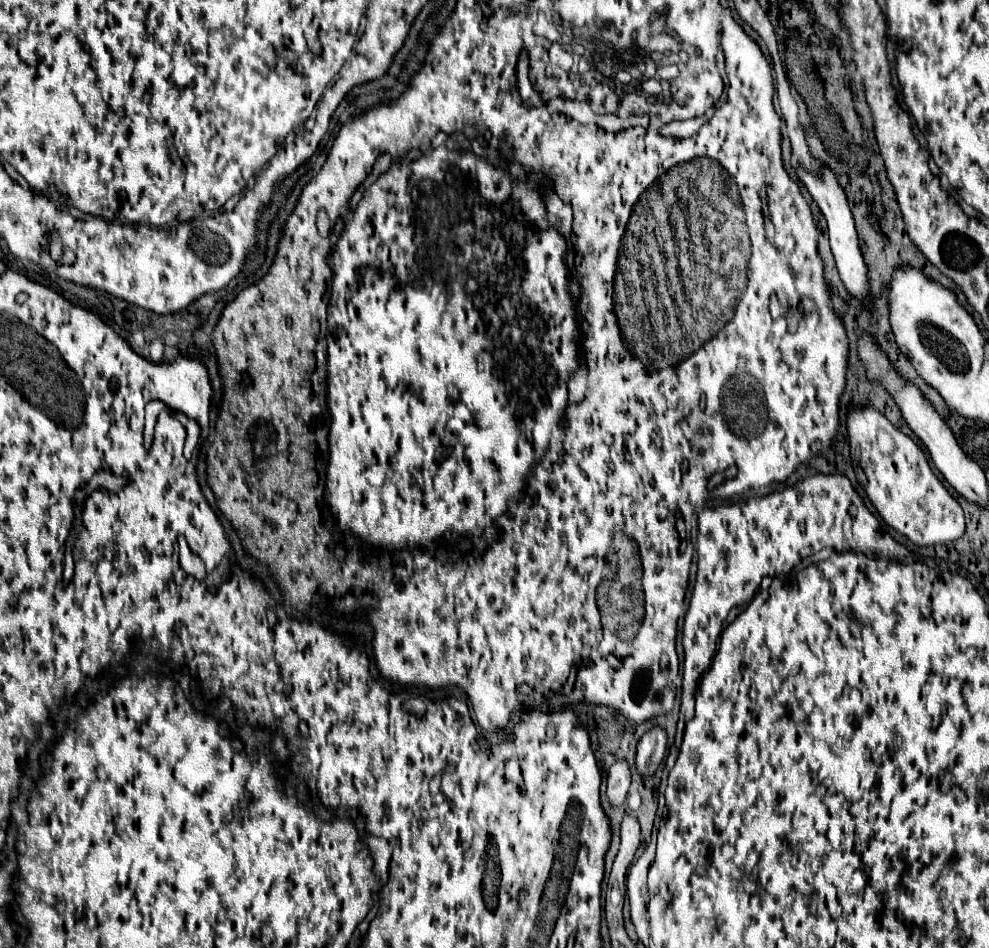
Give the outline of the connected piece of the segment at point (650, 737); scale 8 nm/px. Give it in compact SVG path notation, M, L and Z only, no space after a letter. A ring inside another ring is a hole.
M654 728L646 732L638 742L636 752L636 770L642 778L652 778L662 764L666 754L666 732L662 728Z

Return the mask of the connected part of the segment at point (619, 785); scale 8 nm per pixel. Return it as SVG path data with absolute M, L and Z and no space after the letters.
M618 760L608 770L608 790L606 790L608 800L614 808L620 808L626 804L628 788L630 788L630 766Z

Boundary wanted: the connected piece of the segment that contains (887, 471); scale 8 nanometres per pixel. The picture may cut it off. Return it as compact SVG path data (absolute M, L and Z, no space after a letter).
M874 408L850 412L848 430L862 452L860 466L868 476L866 494L888 526L912 540L916 546L948 546L966 534L966 520L960 504L942 486L938 476L932 472L924 450L910 436L902 434Z

